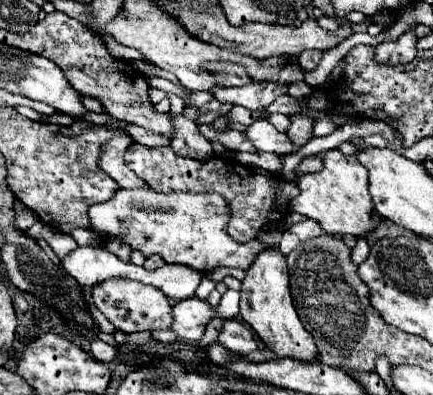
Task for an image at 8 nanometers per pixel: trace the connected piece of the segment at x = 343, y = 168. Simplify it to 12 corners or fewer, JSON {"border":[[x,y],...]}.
{"border":[[324,151],[292,211],[324,233],[364,235],[374,211],[356,155]]}

